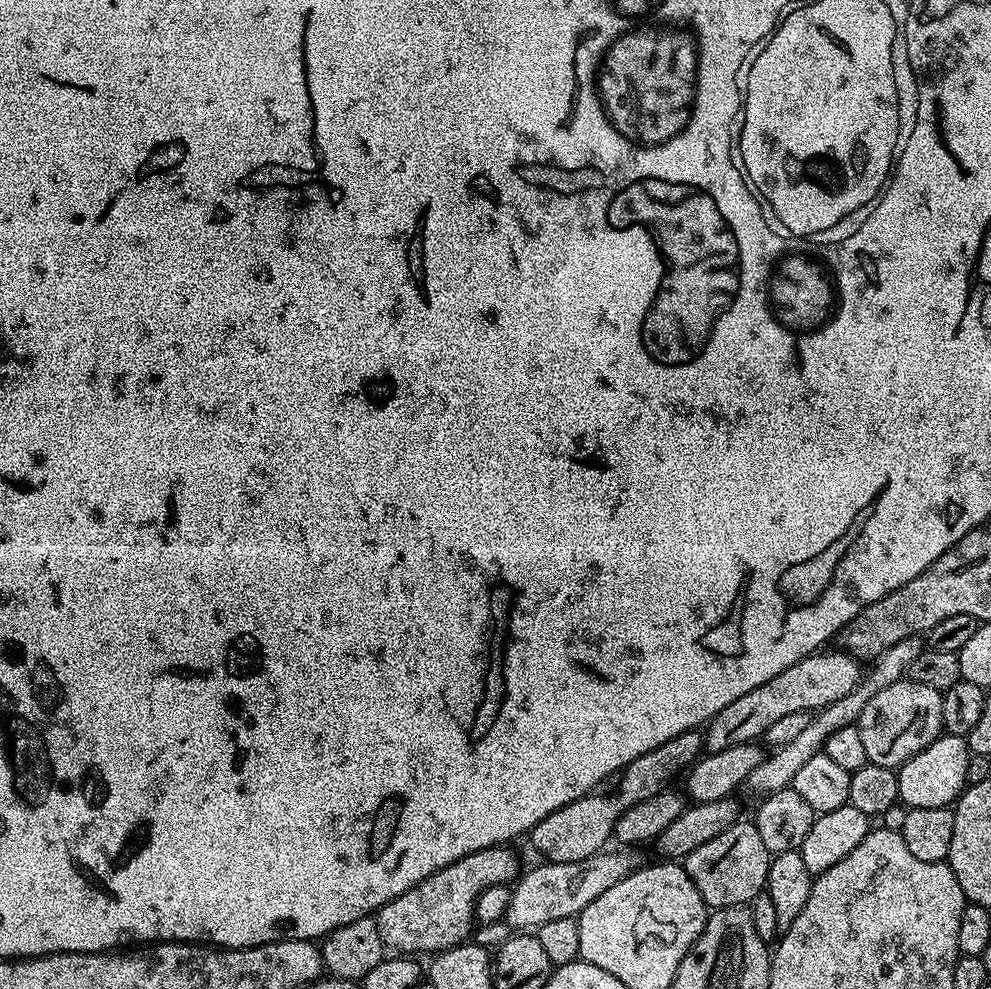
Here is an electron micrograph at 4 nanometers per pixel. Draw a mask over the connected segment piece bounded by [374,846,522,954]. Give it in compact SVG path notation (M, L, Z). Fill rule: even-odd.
M483 848L463 856L381 906L374 919L385 949L400 954L439 954L465 943L473 935L478 894L490 886L511 885L521 875L520 860L510 849Z

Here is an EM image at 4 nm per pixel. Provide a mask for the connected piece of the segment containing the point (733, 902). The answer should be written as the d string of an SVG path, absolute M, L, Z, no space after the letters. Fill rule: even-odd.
M737 822L718 838L710 838L703 846L698 846L682 861L686 874L694 882L698 894L702 894L709 909L739 908L751 905L753 898L765 891L768 882L770 853L758 835L755 823Z

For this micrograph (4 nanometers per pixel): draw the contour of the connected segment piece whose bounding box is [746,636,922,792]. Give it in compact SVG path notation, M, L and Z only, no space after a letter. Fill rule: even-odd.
M910 636L902 642L890 646L890 650L883 652L871 665L872 673L869 676L867 673L861 679L858 687L850 690L850 694L846 694L846 698L840 698L838 702L834 702L829 708L819 709L809 719L806 728L798 734L798 738L794 738L794 742L786 742L786 746L777 748L771 754L765 755L764 761L748 775L747 787L764 788L763 790L768 792L777 792L789 787L794 774L798 774L799 768L806 762L810 762L810 758L823 753L826 738L830 738L830 734L834 734L834 730L838 730L842 726L856 724L860 719L862 710L866 706L866 702L870 702L870 698L874 698L874 694L878 694L878 690L886 690L886 686L890 686L894 682L907 677L910 662L914 662L914 658L918 658L918 654L922 650L921 641L920 644L918 641L919 639L916 636Z

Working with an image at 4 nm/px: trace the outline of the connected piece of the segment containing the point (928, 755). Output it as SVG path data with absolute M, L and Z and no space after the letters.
M942 734L926 750L914 754L901 764L896 777L900 800L908 808L947 808L959 797L968 784L968 741L963 736Z

